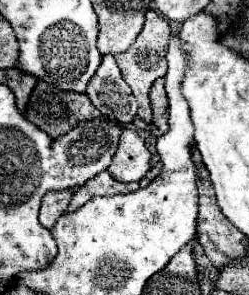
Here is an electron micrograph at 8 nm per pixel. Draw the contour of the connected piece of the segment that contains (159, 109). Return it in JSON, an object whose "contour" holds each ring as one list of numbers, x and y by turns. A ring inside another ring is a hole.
{"contour":[[157,79,153,85,151,85,151,91,149,91,149,99,151,99,151,109,153,109,153,125,165,133,169,129,167,125,167,117,169,117,169,107,167,107,167,93,165,93,165,87,163,87,163,79]]}

